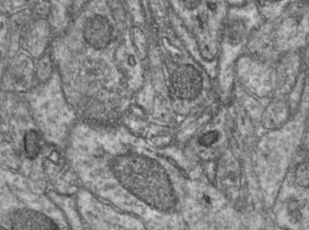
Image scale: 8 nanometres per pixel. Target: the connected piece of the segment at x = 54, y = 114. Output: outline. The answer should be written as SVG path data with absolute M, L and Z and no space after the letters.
M54 68L50 78L44 83L38 83L25 94L33 119L40 129L45 142L65 150L68 144L68 137L71 127L78 119L75 110L67 103L61 85L61 76Z

